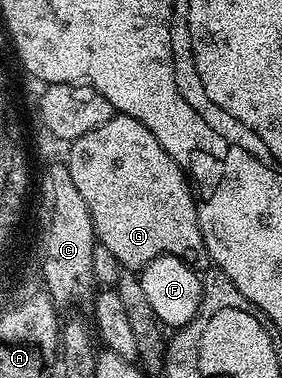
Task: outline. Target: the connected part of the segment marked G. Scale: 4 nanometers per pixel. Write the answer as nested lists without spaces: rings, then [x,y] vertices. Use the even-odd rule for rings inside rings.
[[[113,115],[102,127],[94,127],[94,131],[86,131],[86,135],[71,142],[66,164],[74,187],[78,187],[78,195],[86,199],[97,242],[104,245],[125,270],[140,271],[159,256],[176,256],[197,271],[209,268],[210,258],[198,223],[193,186],[178,162],[166,155],[162,143],[154,139],[141,121]]]

